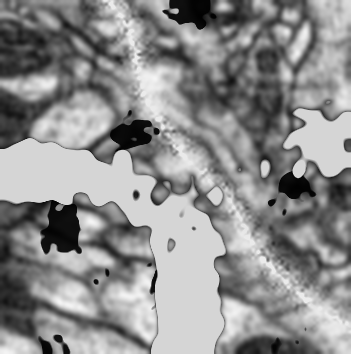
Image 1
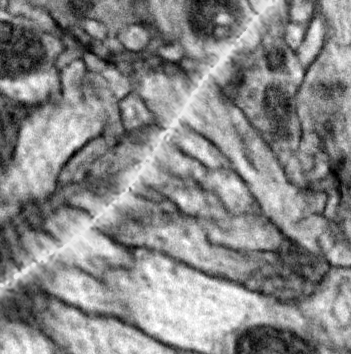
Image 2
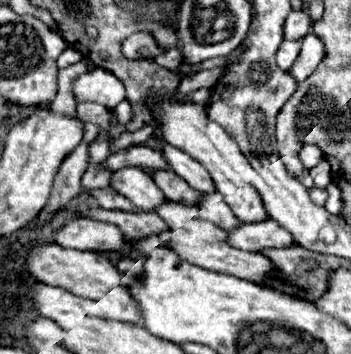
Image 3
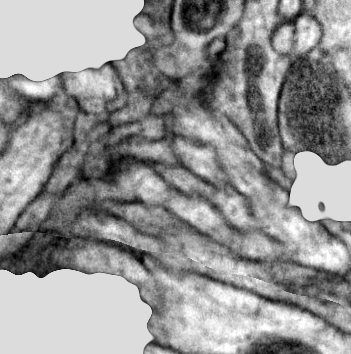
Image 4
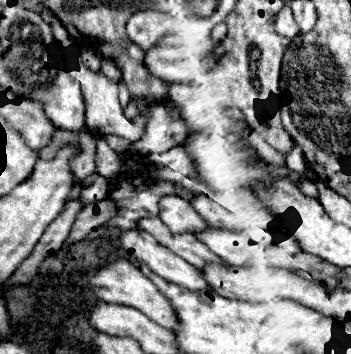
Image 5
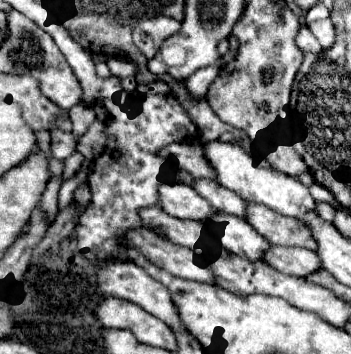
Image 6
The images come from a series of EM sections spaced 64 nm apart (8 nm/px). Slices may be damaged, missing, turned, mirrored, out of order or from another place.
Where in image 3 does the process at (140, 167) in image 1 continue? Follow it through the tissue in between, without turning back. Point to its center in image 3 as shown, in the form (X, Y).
(136, 184)

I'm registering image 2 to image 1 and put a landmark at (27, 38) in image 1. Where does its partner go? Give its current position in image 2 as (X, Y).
(18, 37)

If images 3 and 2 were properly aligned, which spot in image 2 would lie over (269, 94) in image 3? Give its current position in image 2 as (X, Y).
(284, 76)

